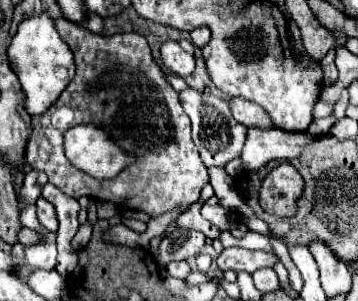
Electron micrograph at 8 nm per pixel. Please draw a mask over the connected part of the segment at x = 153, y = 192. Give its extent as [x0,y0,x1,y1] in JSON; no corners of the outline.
[25,18,209,218]

